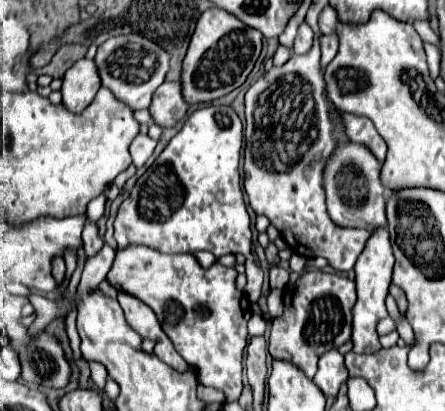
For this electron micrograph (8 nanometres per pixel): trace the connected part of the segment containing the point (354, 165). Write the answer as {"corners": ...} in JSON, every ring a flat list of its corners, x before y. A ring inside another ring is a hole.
{"corners":[[341,141,327,161,327,213,341,227,359,227,367,231,375,231,377,227,387,227,385,215,385,191,379,181,381,163,371,155,371,151,363,145]]}

